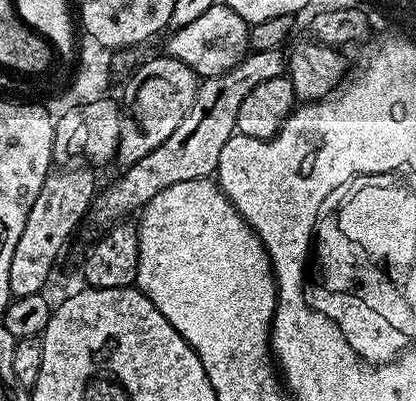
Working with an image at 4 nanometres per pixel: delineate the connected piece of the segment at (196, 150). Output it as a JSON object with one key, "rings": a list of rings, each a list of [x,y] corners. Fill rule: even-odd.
{"rings":[[[283,48],[270,51],[252,51],[241,59],[230,71],[217,77],[206,77],[199,82],[196,98],[182,123],[174,130],[174,135],[162,143],[162,147],[154,147],[146,159],[138,159],[138,163],[127,166],[124,173],[113,185],[99,190],[92,198],[90,221],[96,225],[111,226],[125,220],[127,213],[135,214],[143,210],[150,199],[154,199],[166,187],[174,187],[174,183],[187,181],[203,181],[211,178],[218,167],[218,155],[222,155],[222,147],[236,133],[238,107],[242,107],[242,99],[258,87],[266,79],[285,76],[286,53]]]}

